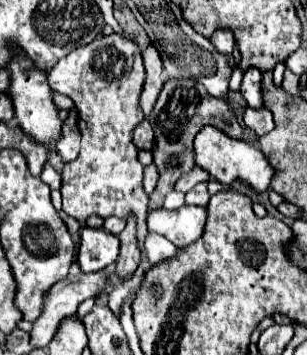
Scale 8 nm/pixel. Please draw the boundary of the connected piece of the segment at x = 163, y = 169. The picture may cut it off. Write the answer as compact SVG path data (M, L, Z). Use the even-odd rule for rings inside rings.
M171 79L171 83L163 85L163 91L153 107L153 113L149 117L151 127L155 129L155 143L153 143L153 163L159 169L159 181L155 191L149 197L149 211L155 211L163 205L163 195L173 189L175 179L185 175L193 169L193 139L195 135L205 127L213 125L217 129L223 129L229 137L239 137L243 133L243 127L237 123L233 107L223 101L207 95L199 83L191 83L191 79Z

